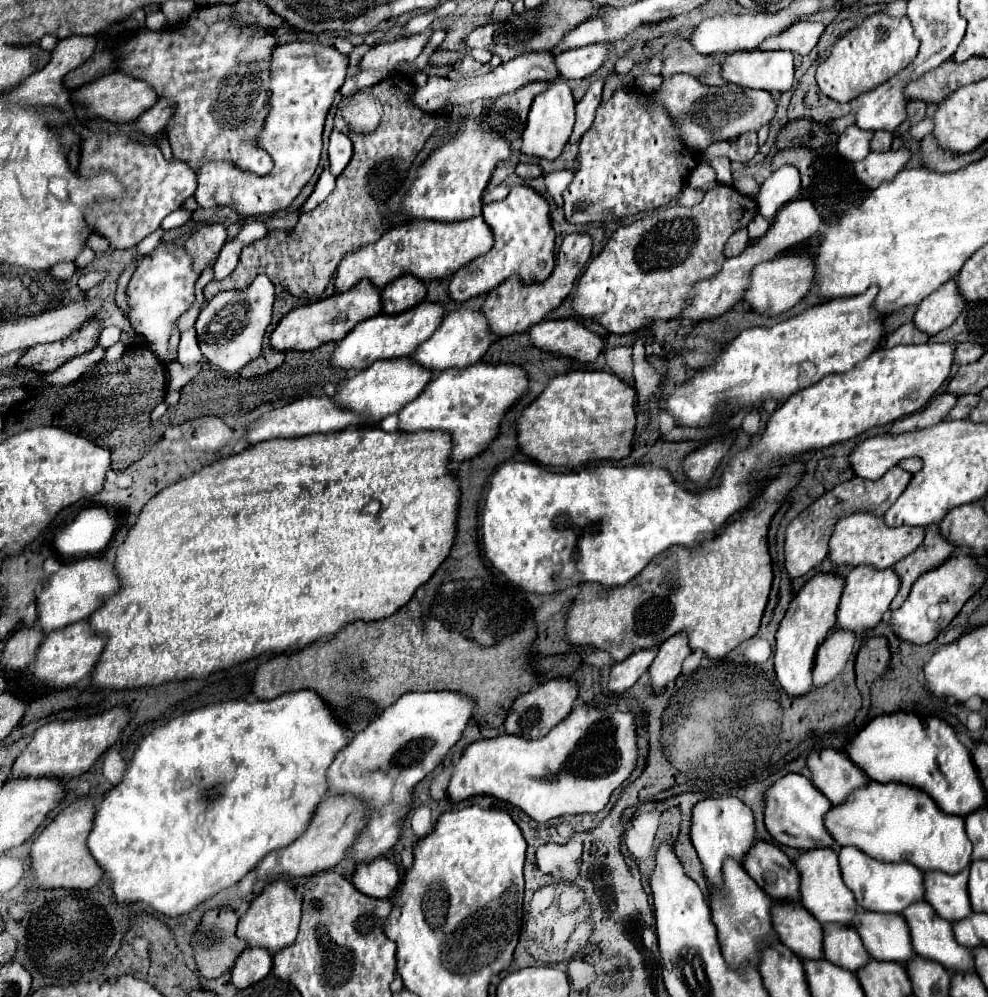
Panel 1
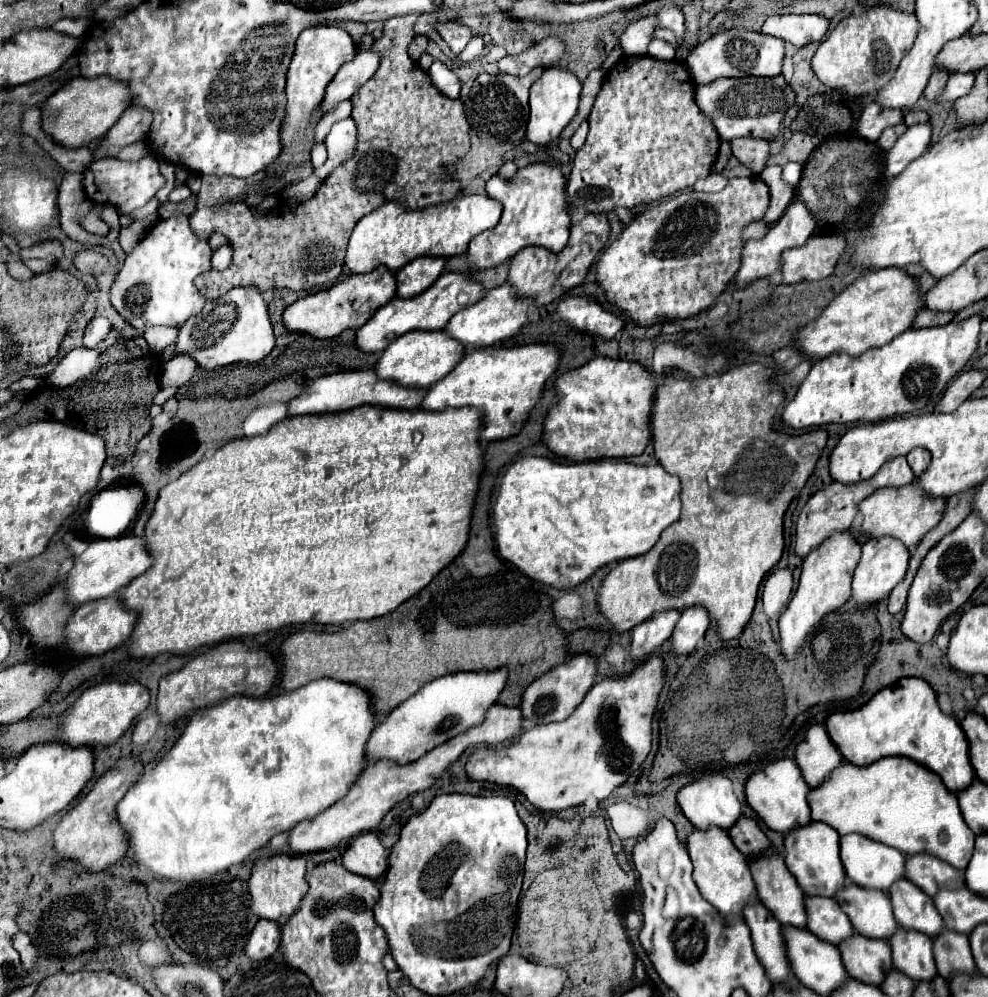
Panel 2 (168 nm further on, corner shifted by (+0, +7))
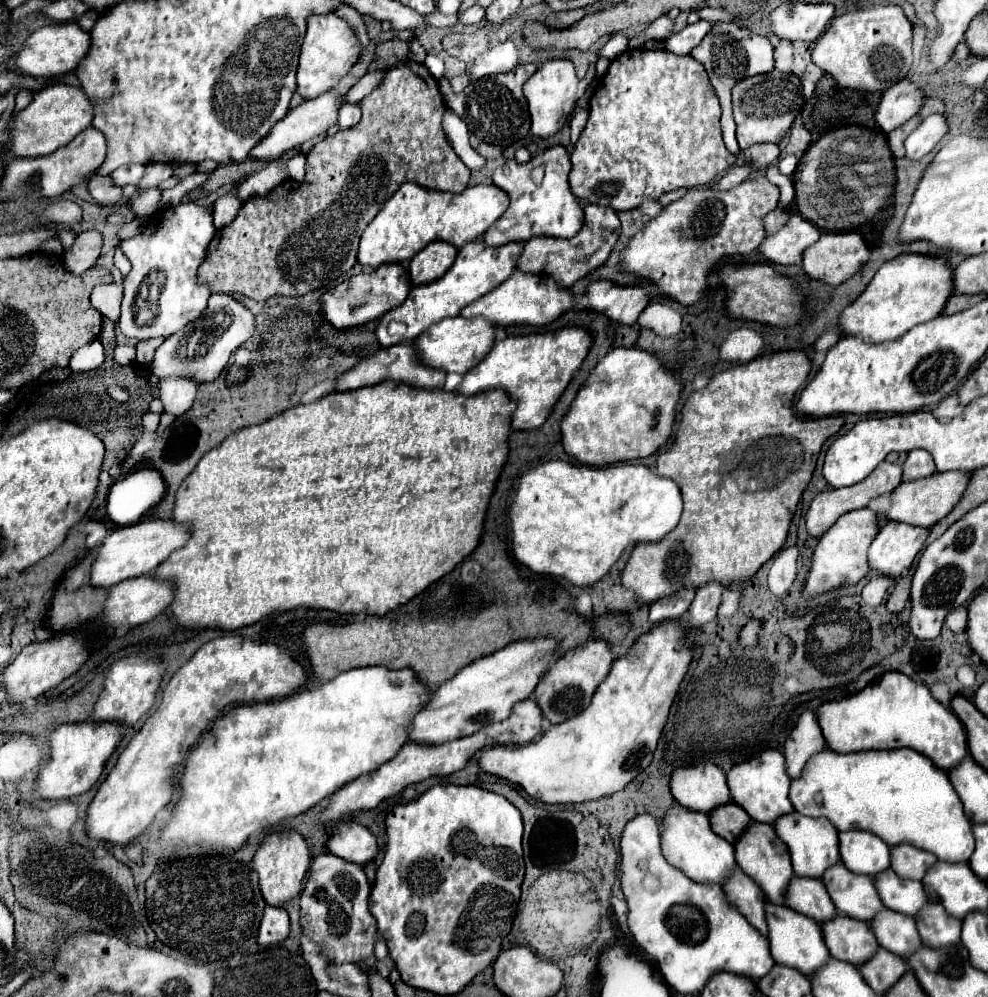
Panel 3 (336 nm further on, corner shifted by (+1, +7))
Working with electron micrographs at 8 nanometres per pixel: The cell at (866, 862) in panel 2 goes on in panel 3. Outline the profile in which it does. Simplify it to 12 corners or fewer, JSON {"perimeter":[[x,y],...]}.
{"perimeter":[[868,831],[838,835],[840,859],[854,873],[890,865],[890,847]]}

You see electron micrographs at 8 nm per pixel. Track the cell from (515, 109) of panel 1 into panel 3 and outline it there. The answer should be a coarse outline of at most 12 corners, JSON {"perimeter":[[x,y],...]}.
{"perimeter":[[532,63],[474,79],[462,93],[438,81],[444,103],[484,143],[530,131],[522,85]]}

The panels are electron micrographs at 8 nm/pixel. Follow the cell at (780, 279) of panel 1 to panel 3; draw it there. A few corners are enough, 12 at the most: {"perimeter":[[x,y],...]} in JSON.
{"perimeter":[[854,231],[822,233],[804,251],[812,279],[840,285],[868,261]]}

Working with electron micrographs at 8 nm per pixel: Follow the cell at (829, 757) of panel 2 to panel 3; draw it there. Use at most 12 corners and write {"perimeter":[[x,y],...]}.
{"perimeter":[[804,711],[790,731],[786,773],[800,777],[810,755],[826,749],[816,715]]}

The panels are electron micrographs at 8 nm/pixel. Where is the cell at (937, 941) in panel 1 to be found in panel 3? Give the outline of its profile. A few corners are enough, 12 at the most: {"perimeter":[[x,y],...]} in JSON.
{"perimeter":[[892,869],[874,877],[884,907],[914,917],[928,901],[920,881]]}

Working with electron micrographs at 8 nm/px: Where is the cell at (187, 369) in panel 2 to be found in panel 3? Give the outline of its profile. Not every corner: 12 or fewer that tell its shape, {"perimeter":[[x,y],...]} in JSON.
{"perimeter":[[180,377],[160,381],[164,413],[184,415],[198,385]]}

